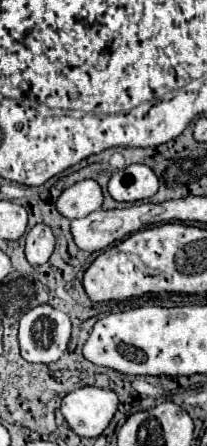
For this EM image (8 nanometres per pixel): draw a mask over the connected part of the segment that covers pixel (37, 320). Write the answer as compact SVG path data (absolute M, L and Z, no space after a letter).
M37 306L29 310L19 322L21 356L27 362L51 364L67 350L71 336L71 320L67 314L51 308Z

